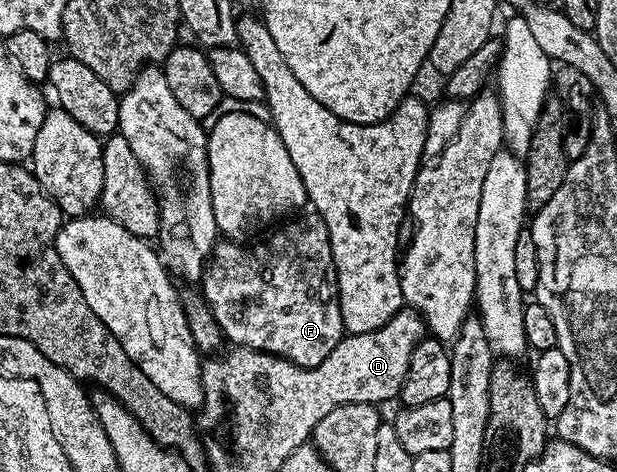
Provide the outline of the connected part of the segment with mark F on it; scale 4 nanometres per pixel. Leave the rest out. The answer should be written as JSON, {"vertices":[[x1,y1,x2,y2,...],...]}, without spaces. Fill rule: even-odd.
{"vertices":[[313,211,307,213,307,217,302,217,299,221,294,221,287,227,286,241,282,237,276,238,271,249,266,245,262,245,253,253,252,250,245,249,245,244,229,239,219,240,214,246,213,253,210,254,209,261,206,263,200,282,200,292,206,304,210,306,216,323,220,323,223,338,231,346,255,349,261,353,275,353,277,357,287,357,292,363,311,369,320,363,324,363,324,359,328,359,328,355,332,355,332,351,336,351,336,347,341,343,344,336,344,330,340,307,338,306,338,277,334,273,334,256,332,255,332,243,328,239,328,227,324,223,324,219,318,216,317,213]]}

